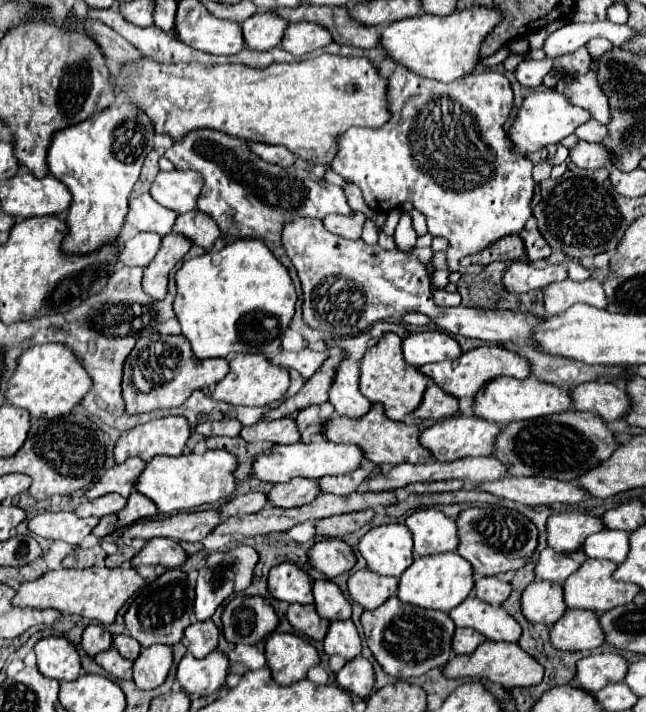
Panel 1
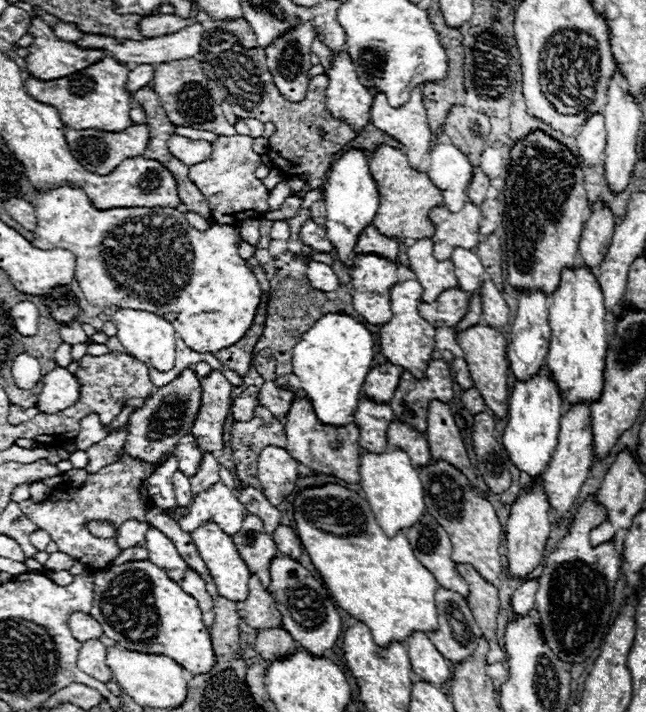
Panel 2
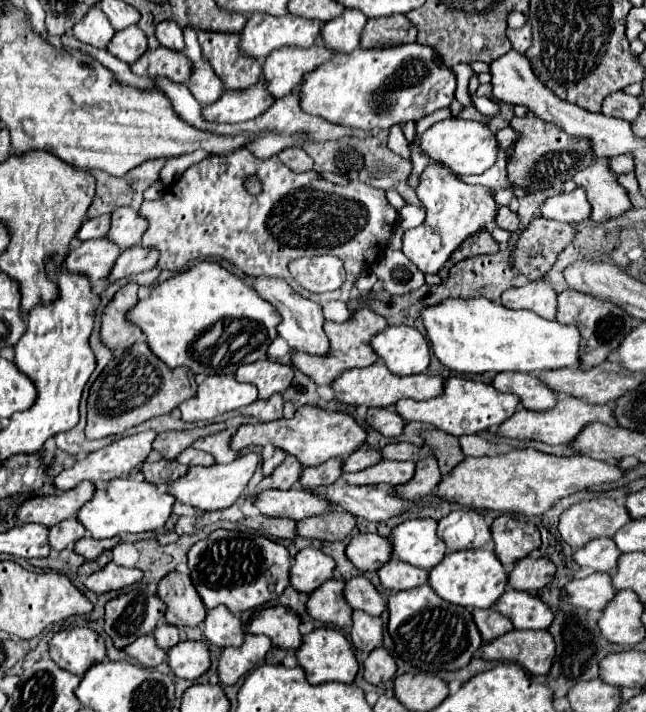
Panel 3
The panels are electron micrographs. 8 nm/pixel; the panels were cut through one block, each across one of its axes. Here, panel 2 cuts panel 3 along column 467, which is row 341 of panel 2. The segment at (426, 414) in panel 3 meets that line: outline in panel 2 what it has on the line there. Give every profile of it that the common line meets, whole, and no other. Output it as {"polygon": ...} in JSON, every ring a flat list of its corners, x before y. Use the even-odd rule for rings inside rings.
{"polygon":[[406,280,396,284,390,292,392,318,380,328,380,352,382,356,396,366,406,368,414,378,422,380,426,374,426,364,430,364,430,354,434,350,434,326,430,326,420,314,418,304,422,302,422,286,418,280]]}

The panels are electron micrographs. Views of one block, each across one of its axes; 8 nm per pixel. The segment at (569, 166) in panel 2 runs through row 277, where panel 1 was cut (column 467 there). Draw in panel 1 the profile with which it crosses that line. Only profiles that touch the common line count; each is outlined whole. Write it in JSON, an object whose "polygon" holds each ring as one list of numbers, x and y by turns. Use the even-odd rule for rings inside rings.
{"polygon":[[504,506,466,508,458,514,456,526,460,538,458,552,472,564,476,576,496,576,500,572,522,568,530,560,538,540,536,526,524,514]]}

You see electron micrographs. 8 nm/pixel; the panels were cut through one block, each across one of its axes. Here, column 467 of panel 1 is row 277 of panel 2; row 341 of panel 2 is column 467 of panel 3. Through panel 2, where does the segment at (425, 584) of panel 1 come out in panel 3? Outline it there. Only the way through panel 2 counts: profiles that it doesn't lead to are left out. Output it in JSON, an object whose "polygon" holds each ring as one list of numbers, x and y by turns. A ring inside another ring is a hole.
{"polygon":[[484,548,446,554,444,560,428,574,430,574,428,584,442,600,464,608,492,608,506,590,506,582,508,582,508,576,500,560,494,556,492,550,484,550]]}

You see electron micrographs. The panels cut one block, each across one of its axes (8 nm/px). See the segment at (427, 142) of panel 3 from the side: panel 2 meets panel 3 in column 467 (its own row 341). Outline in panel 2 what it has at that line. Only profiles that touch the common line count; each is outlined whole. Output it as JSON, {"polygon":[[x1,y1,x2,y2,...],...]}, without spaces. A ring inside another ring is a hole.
{"polygon":[[120,308,116,314,114,314,114,324,118,328,118,340,122,342,122,346,126,348,126,352,130,356,134,356,136,360,156,368,158,372,168,372,174,368,174,360,176,360,176,352,174,352,174,340,176,340,176,332,174,328,150,314,150,312,142,312,142,310,126,310,126,308]]}

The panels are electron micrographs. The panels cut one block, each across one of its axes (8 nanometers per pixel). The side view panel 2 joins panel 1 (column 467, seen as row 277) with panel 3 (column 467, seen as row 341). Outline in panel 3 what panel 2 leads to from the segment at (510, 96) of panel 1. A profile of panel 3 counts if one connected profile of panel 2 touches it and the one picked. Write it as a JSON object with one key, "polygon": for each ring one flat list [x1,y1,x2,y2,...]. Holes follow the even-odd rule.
{"polygon":[[440,162,426,166,422,184,418,186,418,198,426,208,426,220,430,224,420,224,412,230,406,230,402,238,402,252,424,274,436,274,448,262,456,246,464,242,464,238,470,238,470,234,480,230,488,230,488,222,496,220,498,206,494,202,494,192,484,186,470,186,462,182,448,170,448,166,440,166]]}

